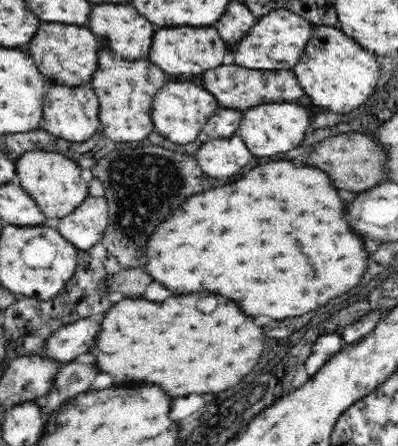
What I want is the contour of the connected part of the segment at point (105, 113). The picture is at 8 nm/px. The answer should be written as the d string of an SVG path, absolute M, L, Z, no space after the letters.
M110 50L98 52L98 70L94 74L92 86L100 100L100 122L104 132L114 142L140 142L154 133L152 104L155 94L164 84L166 73L150 60L128 62L114 56Z

